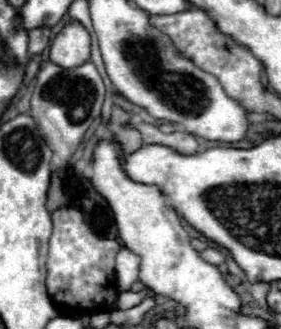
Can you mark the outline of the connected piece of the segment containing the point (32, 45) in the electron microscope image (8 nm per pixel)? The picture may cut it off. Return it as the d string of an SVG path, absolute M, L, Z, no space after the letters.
M47 27L29 31L29 57L41 55L49 47L49 35L51 35L51 31Z

